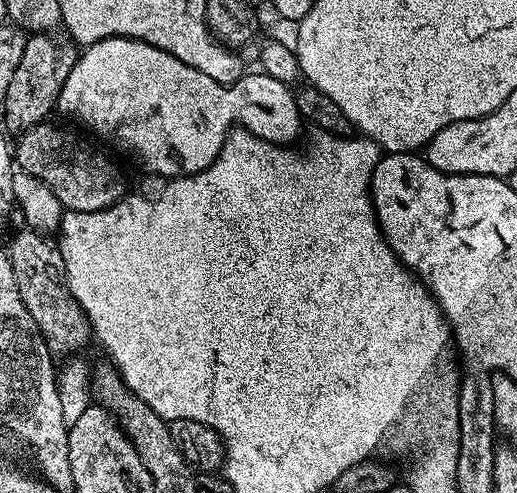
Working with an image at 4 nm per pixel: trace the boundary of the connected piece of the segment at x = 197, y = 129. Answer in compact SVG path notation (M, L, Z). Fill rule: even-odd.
M110 37L104 41L86 46L80 52L65 87L61 87L58 112L76 117L83 125L88 125L99 137L136 153L143 160L148 174L163 176L168 179L188 177L205 171L216 159L227 134L236 126L248 129L263 141L272 141L274 145L284 147L292 144L291 140L304 127L305 121L300 116L292 86L276 77L256 71L244 72L238 81L230 84L222 80L214 81L205 75L202 69L189 67L187 61L169 55L144 41L134 41L128 37Z

